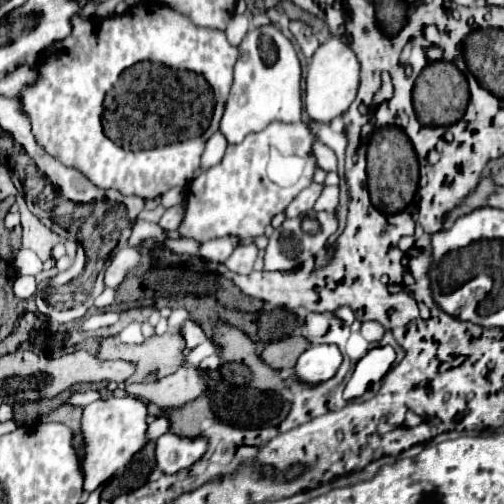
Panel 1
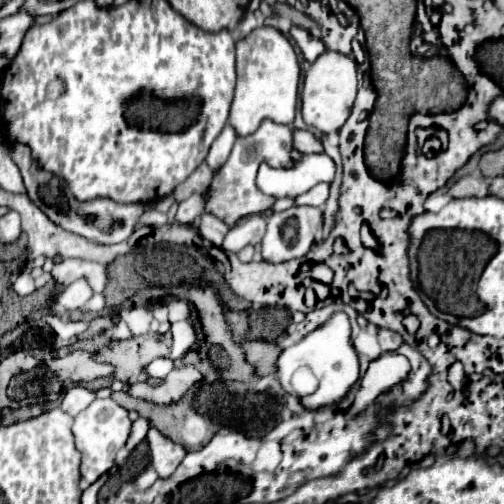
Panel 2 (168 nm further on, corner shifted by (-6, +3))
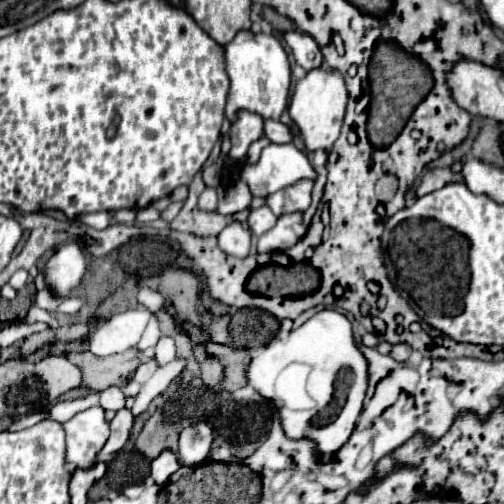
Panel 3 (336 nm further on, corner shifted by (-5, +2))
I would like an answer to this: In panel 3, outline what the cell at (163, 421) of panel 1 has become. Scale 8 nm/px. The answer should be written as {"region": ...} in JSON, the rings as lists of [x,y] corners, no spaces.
{"region":[[[123,408],[117,412],[117,416],[111,420],[111,436],[99,454],[101,462],[111,462],[117,456],[117,452],[123,450],[123,446],[127,444],[127,440],[131,436],[133,422],[135,422],[135,418],[133,418],[131,410]]]}

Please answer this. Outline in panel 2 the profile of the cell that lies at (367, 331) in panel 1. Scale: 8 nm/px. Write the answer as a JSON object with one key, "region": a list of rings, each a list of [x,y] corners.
{"region":[[[380,329],[378,341],[380,341],[382,351],[396,351],[396,349],[404,343],[404,339],[402,339],[398,333],[390,331],[390,329]]]}

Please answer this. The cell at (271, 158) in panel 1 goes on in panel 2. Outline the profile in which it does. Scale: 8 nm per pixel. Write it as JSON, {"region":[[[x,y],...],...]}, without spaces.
{"region":[[[264,119],[252,135],[238,137],[228,161],[212,177],[206,211],[214,213],[226,225],[232,227],[240,217],[248,213],[264,213],[266,209],[270,209],[274,205],[274,197],[264,197],[264,193],[256,189],[256,169],[260,167],[260,161],[268,161],[268,165],[272,167],[292,165],[290,151],[292,151],[292,125],[280,125]]]}

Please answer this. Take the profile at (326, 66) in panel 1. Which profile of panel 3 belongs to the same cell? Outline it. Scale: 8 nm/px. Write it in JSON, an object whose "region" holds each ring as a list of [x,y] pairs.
{"region":[[[315,68],[309,70],[301,80],[297,80],[295,84],[295,92],[289,104],[289,114],[293,118],[293,122],[299,126],[303,138],[305,138],[305,146],[307,150],[331,150],[331,146],[335,144],[335,140],[339,138],[341,126],[343,126],[343,116],[345,116],[345,108],[347,108],[347,86],[343,82],[343,74],[335,68]]]}

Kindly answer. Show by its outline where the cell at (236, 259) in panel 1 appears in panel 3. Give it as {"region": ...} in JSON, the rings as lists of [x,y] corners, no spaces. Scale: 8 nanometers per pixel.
{"region":[[[239,222],[227,224],[217,238],[219,238],[219,248],[225,254],[231,254],[231,256],[237,256],[237,258],[247,258],[249,256],[251,234]]]}

